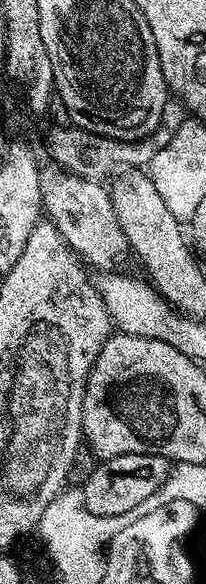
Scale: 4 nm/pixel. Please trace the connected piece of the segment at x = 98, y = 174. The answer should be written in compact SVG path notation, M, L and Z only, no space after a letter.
M170 98L163 105L162 115L159 116L158 128L138 141L118 141L117 138L103 138L81 126L58 126L49 129L48 150L53 154L55 161L69 174L76 174L91 182L103 183L107 174L118 176L130 169L143 169L149 167L154 156L170 144L171 137L182 126L188 117L183 103L179 99Z

